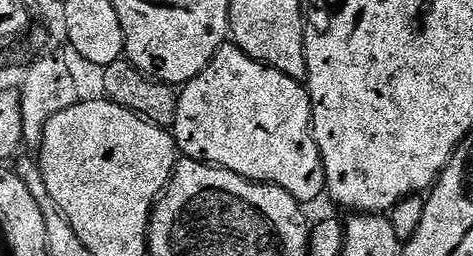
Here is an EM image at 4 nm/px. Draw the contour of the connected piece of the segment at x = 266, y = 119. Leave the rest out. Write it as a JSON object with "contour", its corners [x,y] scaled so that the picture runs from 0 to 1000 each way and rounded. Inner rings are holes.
{"contour":[[[484,160],[397,324],[378,344],[372,375],[372,469],[359,504],[372,547],[374,594],[391,621],[446,637],[503,676],[533,715],[577,715],[605,738],[638,801],[653,801],[687,758],[685,648],[668,555],[660,547],[660,383],[636,313],[605,301],[588,270],[537,238],[510,184]]]}

